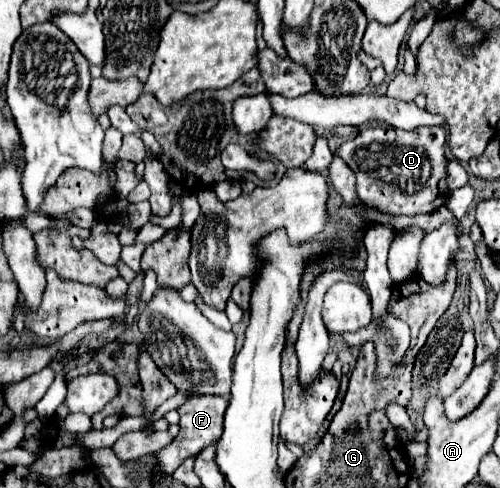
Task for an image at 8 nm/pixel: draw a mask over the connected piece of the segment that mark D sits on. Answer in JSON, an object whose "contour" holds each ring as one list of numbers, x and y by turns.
{"contour":[[393,126,367,128,355,138,343,142,337,148,337,156,355,172,357,178,357,196,365,204,379,208,389,216,415,216,421,212,433,212,449,202,449,188,443,184,447,180,447,158,445,158,447,130,443,126,419,126,415,130,399,130]]}

